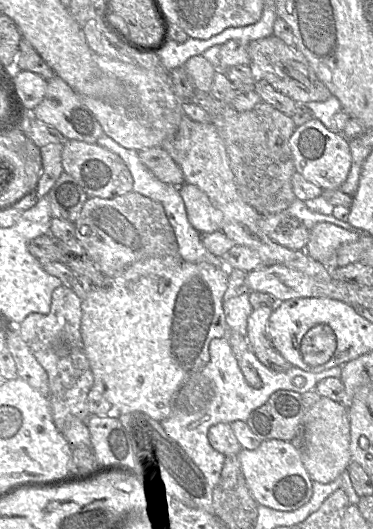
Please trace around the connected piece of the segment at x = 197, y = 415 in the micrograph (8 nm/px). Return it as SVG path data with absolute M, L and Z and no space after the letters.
M215 338L209 345L209 362L198 372L192 374L179 388L174 400L170 416L161 421L161 425L169 437L178 444L200 469L208 485L215 488L220 482L225 456L216 451L207 438L208 430L218 423L244 421L258 407L267 402L278 390L291 390L304 394L316 390L316 385L329 377L340 378L341 367L335 366L319 373L303 371L291 367L285 372L277 372L267 368L256 357L249 347L245 352L245 360L255 368L263 382L261 388L253 388L246 381L238 362L226 338Z

